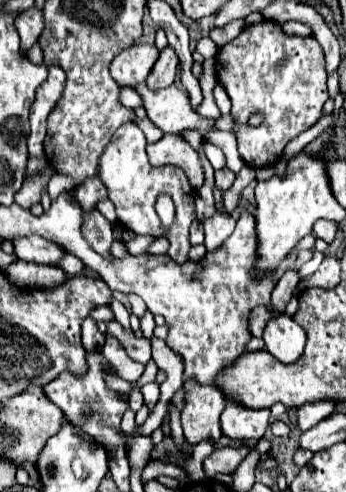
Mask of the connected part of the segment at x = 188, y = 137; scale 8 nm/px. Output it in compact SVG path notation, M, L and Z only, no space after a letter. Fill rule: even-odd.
M186 129L181 132L181 136L195 149L199 151L201 144L203 143L203 137L196 130Z

